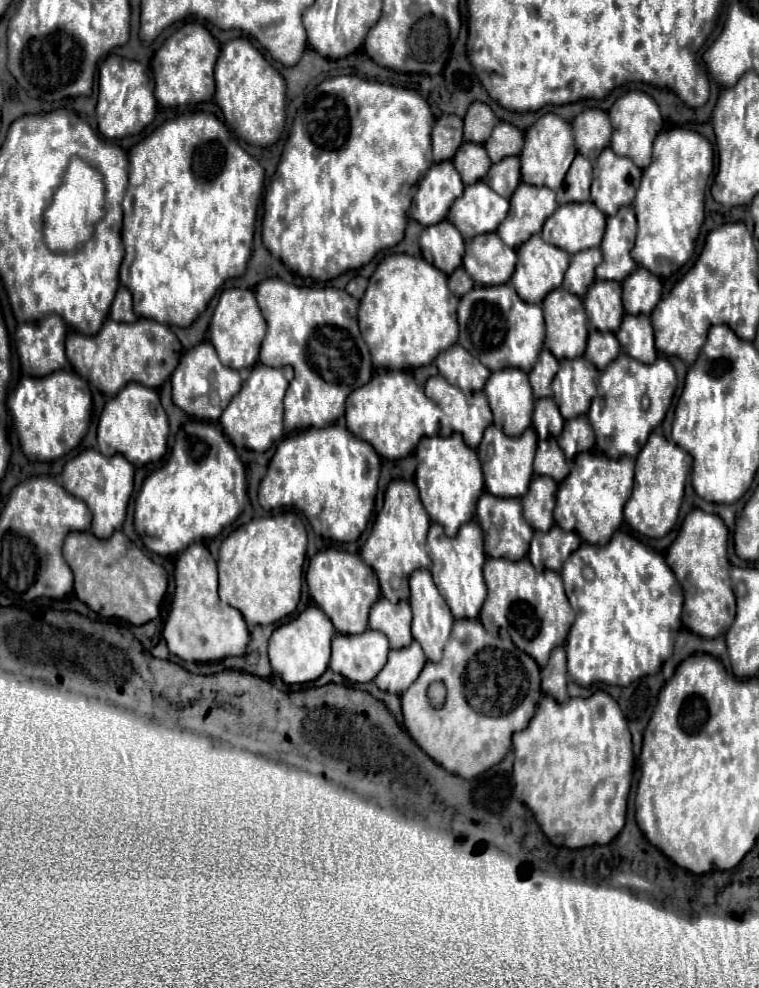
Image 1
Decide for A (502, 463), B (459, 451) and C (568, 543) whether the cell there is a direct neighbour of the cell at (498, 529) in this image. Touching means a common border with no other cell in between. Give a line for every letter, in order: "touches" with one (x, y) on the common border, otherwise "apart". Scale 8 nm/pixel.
A: touches (500, 497)
B: touches (476, 504)
C: touches (529, 544)

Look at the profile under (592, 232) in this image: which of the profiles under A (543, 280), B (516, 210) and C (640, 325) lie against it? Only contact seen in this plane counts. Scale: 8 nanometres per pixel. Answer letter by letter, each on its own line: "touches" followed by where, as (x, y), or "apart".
A: touches (554, 245)
B: touches (546, 219)
C: apart

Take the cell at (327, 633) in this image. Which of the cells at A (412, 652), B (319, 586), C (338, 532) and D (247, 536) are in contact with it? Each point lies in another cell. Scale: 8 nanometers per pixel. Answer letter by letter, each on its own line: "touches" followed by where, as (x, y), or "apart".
A: apart
B: touches (326, 616)
C: apart
D: touches (285, 619)

